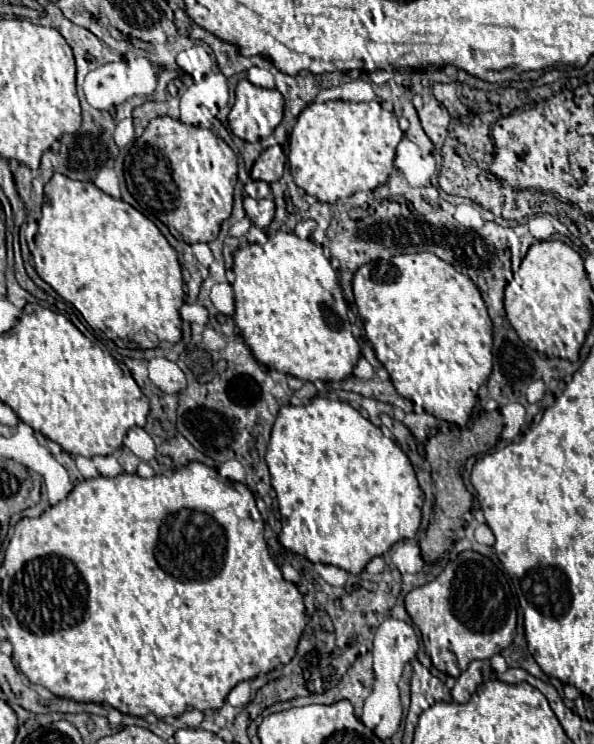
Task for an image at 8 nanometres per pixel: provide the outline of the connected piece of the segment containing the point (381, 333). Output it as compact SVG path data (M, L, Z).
M434 253L396 255L388 261L380 259L362 265L354 275L354 297L365 336L372 343L380 363L388 369L396 391L424 407L436 419L466 426L478 389L492 373L492 321L472 279L458 273Z

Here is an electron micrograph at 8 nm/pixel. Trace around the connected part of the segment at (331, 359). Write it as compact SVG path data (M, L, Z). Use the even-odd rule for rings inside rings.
M278 231L270 235L264 245L254 243L238 249L232 271L236 275L232 283L236 297L234 321L242 329L244 343L252 347L256 361L304 381L342 381L352 375L360 359L360 347L350 331L348 305L340 291L338 273L332 269L320 245L314 245L310 239L300 239L294 233Z

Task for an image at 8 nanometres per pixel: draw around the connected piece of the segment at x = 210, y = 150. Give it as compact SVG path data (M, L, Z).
M172 117L152 119L144 133L134 141L124 161L124 177L132 197L146 213L162 221L170 233L184 243L210 243L218 237L222 221L226 221L232 211L232 193L238 181L236 169L238 159L234 151L214 131L186 125Z

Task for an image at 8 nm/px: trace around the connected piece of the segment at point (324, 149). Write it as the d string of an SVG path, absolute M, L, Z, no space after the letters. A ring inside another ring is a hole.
M314 101L300 113L288 141L294 183L324 203L336 203L356 191L376 189L394 171L394 155L402 137L396 115L382 109L378 101Z

